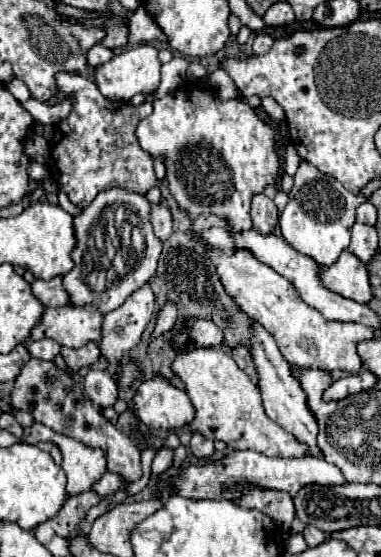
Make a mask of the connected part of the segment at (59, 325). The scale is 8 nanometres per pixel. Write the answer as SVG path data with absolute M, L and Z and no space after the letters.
M45 307L29 339L51 337L63 347L83 347L89 341L101 341L103 315L95 307Z

